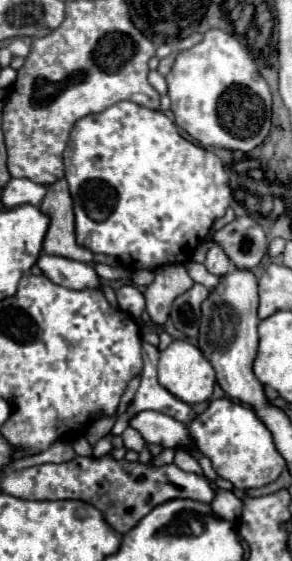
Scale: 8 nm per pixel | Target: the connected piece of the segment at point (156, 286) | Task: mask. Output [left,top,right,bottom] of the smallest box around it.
[145,264,193,326]

